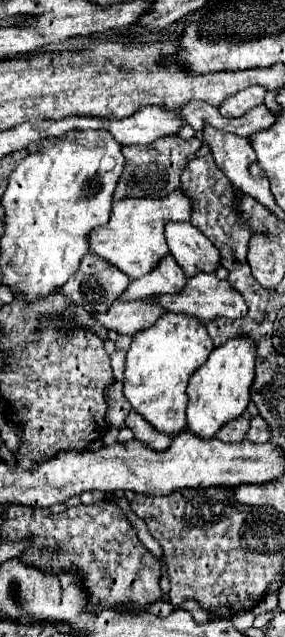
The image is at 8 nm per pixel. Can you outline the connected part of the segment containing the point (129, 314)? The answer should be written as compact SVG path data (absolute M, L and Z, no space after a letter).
M135 300L135 302L115 302L115 306L111 306L107 312L93 314L93 318L101 322L107 330L133 336L135 332L153 326L161 314L165 314L165 310L161 306L155 306L155 302Z

